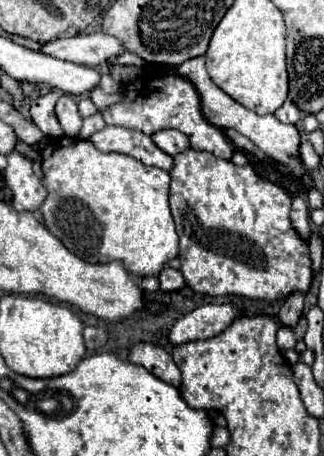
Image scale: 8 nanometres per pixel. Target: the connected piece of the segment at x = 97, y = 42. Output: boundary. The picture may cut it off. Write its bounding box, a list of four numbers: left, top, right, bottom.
[42,31,126,67]

